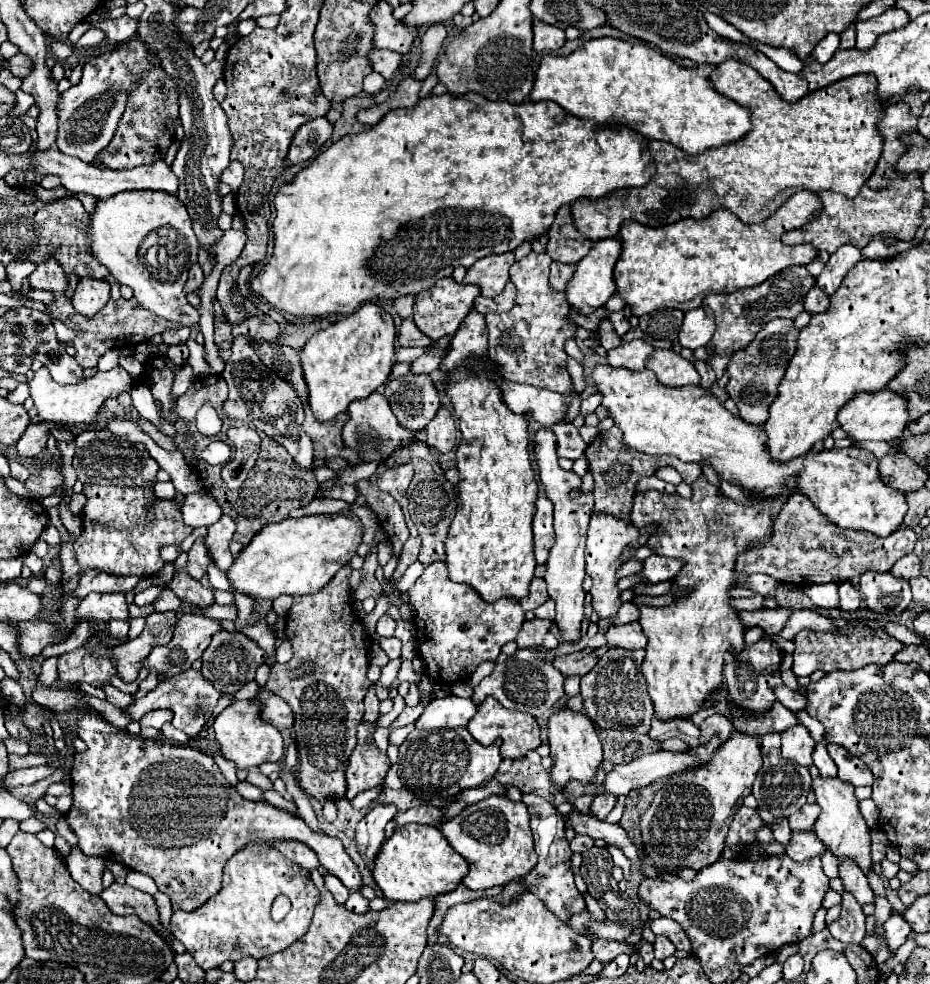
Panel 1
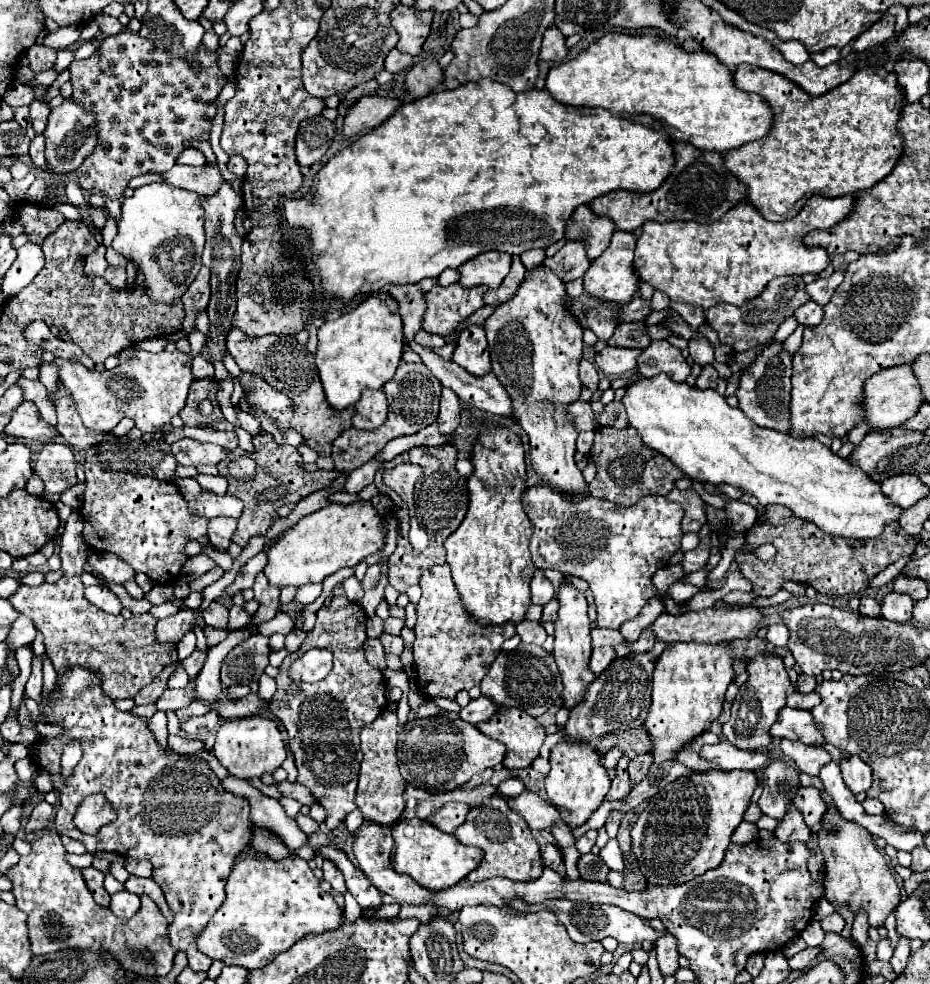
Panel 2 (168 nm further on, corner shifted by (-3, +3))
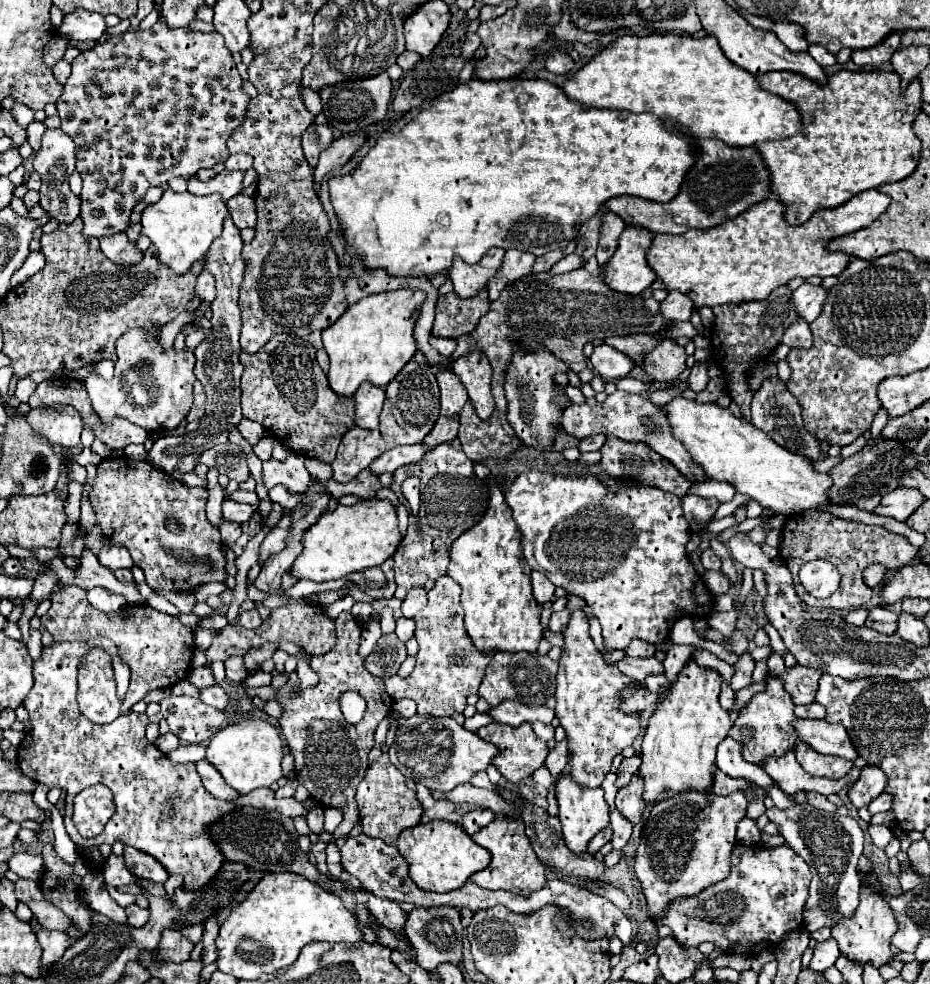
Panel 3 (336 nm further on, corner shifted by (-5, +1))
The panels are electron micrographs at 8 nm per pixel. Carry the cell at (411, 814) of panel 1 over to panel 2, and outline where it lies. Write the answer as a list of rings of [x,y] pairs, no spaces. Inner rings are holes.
[[[448,802],[448,804],[444,804],[442,808],[438,808],[438,810],[428,818],[428,822],[434,824],[436,828],[440,828],[442,832],[452,832],[452,830],[456,830],[456,828],[466,820],[468,810],[470,810],[468,804]]]

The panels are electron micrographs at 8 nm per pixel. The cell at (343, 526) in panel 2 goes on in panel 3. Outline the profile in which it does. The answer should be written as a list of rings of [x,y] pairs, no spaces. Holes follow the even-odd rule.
[[[360,500],[354,506],[342,506],[334,512],[326,512],[320,520],[306,532],[302,544],[304,550],[292,566],[296,578],[308,578],[314,582],[338,580],[352,572],[362,572],[370,566],[380,566],[384,560],[392,558],[400,546],[402,534],[398,530],[396,508],[390,500]]]

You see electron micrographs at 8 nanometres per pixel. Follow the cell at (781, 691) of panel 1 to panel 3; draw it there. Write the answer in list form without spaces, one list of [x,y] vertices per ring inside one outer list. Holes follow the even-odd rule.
[[[812,702],[810,706],[796,706],[794,712],[798,718],[810,718],[810,720],[822,720],[826,716],[824,706],[820,706],[816,702]]]

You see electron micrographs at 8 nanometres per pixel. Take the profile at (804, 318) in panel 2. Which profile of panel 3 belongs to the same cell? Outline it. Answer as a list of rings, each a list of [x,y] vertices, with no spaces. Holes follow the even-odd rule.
[[[796,320],[794,326],[790,326],[786,330],[786,334],[782,336],[782,342],[790,348],[810,348],[812,346],[812,334],[810,334],[810,326],[802,320]]]

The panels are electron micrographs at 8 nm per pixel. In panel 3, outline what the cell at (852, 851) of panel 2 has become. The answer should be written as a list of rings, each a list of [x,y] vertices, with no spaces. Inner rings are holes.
[[[862,876],[862,898],[858,910],[854,912],[854,918],[846,918],[846,922],[838,922],[838,926],[832,928],[832,938],[838,942],[840,954],[860,966],[872,964],[874,968],[880,968],[884,964],[890,964],[894,958],[890,950],[890,938],[894,932],[896,918],[890,914],[888,896],[878,898],[878,894],[874,894],[874,884],[868,884],[868,876]]]

